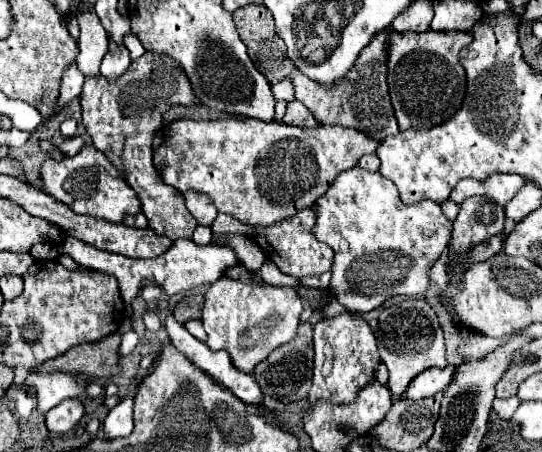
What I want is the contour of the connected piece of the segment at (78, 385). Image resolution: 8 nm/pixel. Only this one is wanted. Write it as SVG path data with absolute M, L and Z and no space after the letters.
M31 371L25 385L31 385L37 395L37 409L41 415L47 415L51 407L61 403L67 397L75 397L81 401L90 398L85 392L87 377L75 377L69 373L35 373Z

